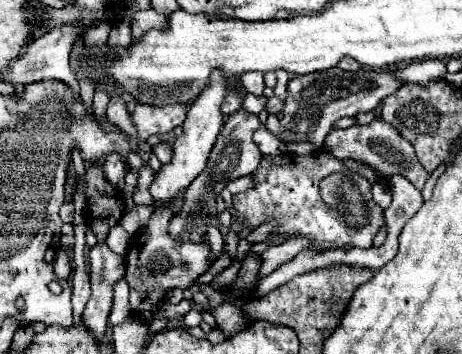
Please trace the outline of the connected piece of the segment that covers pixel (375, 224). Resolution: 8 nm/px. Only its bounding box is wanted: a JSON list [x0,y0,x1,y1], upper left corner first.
[234,150,382,250]

